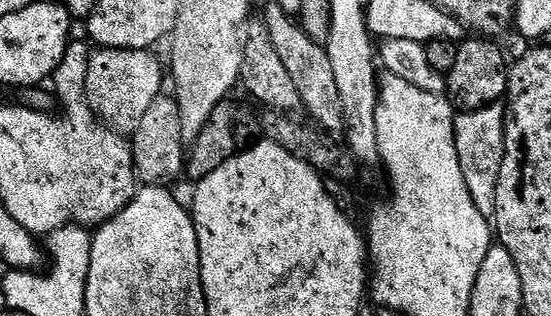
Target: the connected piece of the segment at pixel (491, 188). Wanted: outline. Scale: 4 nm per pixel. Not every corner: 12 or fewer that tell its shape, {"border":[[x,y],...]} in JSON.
{"border":[[502,105],[455,115],[465,188],[488,220],[505,156]]}

